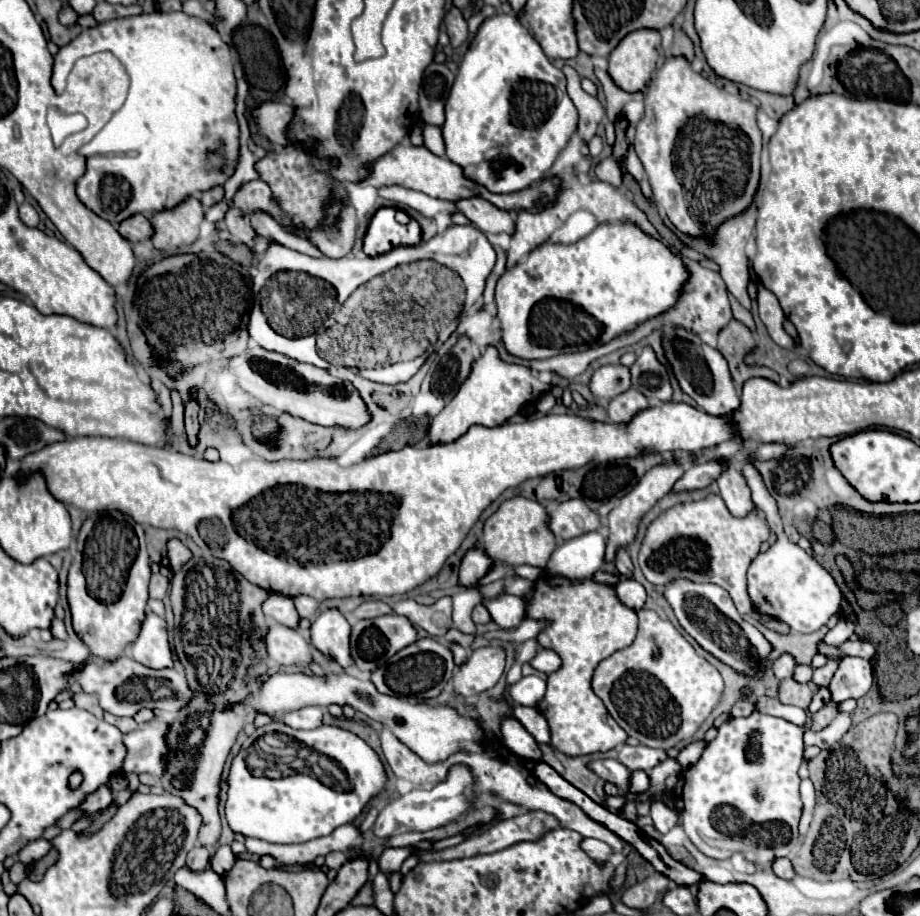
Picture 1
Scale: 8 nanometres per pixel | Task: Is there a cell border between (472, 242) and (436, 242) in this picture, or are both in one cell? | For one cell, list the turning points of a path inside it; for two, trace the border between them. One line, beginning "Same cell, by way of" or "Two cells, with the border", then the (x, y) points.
Same cell, by way of (472, 236)

